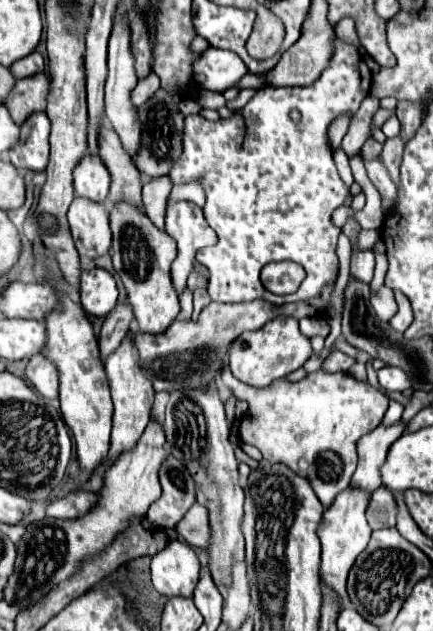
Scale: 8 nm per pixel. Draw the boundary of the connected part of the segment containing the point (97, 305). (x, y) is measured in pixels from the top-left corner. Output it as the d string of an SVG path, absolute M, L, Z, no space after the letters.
M95 267L83 271L81 275L81 305L93 317L105 317L113 311L117 303L117 285L115 279Z

